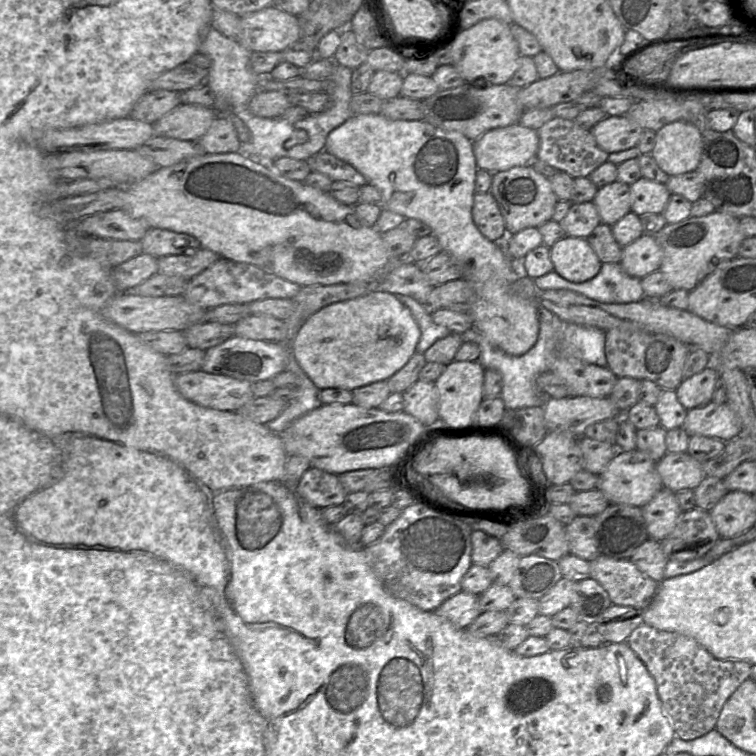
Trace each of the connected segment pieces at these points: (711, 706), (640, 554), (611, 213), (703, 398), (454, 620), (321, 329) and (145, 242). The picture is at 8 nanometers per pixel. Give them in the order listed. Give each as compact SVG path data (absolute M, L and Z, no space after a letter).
M644 623L626 642L654 678L663 709L675 735L682 740L693 740L714 730L725 702L751 677L749 663L719 660L690 637L657 630Z
M648 538L635 550L630 560L650 579L657 583L664 580L664 569L669 560L660 542Z
M616 180L598 188L594 197L600 223L612 226L631 211L631 192L628 184Z
M708 366L691 377L684 378L675 389L676 396L681 405L690 410L709 403L718 377L718 371Z
M463 590L446 599L434 611L459 629L467 628L482 613L479 595Z
M373 289L350 300L328 305L311 315L290 343L290 352L304 373L319 389L354 389L387 381L406 365L420 340L420 328L410 310L388 292Z
M150 228L139 241L142 252L155 258L189 253L201 247L191 235L160 228Z

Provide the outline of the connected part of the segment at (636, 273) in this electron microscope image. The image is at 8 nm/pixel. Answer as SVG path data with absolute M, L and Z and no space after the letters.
M642 234L623 247L620 264L632 277L641 279L659 270L661 263L662 249L654 235Z

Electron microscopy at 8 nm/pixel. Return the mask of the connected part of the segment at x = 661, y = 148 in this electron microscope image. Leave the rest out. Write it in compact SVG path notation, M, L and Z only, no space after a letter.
M674 121L656 132L651 156L668 175L696 170L702 153L702 131L686 121Z

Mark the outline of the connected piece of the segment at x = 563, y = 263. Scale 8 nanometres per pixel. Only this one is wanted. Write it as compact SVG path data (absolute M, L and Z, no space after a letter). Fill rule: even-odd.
M564 236L550 247L553 271L562 278L582 283L595 277L602 262L587 239Z

